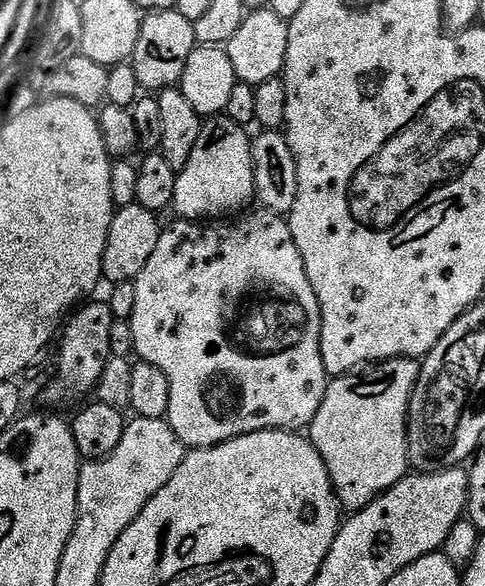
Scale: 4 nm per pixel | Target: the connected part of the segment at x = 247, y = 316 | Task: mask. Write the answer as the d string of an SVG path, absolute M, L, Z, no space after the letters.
M259 212L227 223L204 224L183 219L173 220L173 225L161 232L158 247L154 247L154 255L146 259L146 267L142 267L134 282L134 307L130 318L132 348L139 360L158 367L158 371L166 375L166 380L170 383L170 407L166 420L174 435L178 435L178 439L189 450L205 449L262 429L303 430L311 425L314 415L318 415L318 407L322 407L322 399L328 390L330 378L322 363L320 346L320 304L314 295L314 287L310 287L310 279L306 279L302 255L294 243L294 235L287 220L281 214Z

